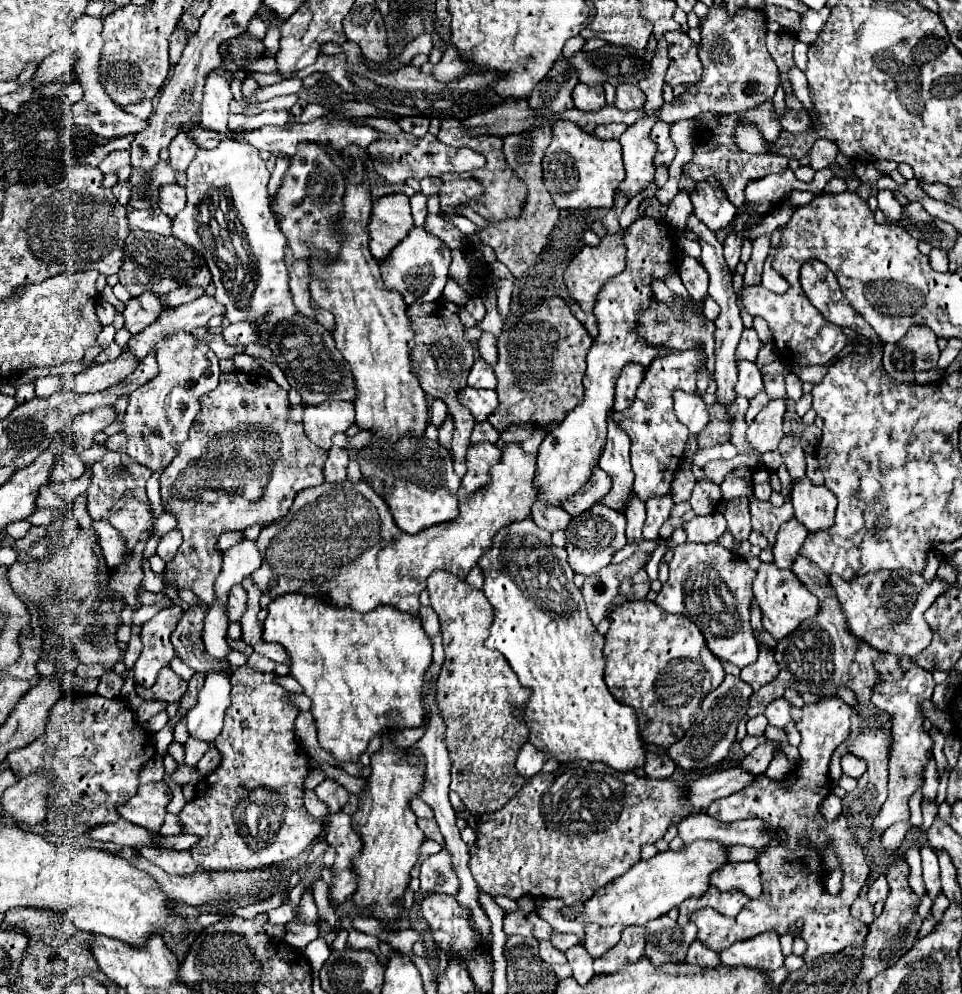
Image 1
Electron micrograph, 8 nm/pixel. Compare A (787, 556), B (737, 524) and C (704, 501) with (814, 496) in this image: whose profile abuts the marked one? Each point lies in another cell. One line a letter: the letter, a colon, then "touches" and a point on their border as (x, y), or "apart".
A: touches (802, 524)
B: apart
C: apart

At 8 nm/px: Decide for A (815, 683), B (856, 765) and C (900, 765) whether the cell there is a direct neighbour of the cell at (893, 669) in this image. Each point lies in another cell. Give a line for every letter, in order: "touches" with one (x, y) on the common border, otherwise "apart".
A: touches (875, 670)
B: apart
C: touches (900, 677)

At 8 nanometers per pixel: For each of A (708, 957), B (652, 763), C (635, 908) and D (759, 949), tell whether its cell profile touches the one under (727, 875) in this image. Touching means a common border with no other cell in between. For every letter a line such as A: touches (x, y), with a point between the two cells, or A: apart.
A: apart
B: apart
C: touches (717, 871)
D: apart

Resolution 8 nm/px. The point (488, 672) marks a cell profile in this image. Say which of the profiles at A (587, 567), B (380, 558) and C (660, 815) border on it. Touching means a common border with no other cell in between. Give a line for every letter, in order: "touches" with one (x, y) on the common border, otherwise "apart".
A: apart
B: touches (445, 571)
C: touches (506, 803)

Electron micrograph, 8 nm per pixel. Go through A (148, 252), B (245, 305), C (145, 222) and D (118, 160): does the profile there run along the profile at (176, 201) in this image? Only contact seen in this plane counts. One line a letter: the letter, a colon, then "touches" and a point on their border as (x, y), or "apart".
A: apart
B: touches (185, 203)
C: touches (165, 213)
D: apart

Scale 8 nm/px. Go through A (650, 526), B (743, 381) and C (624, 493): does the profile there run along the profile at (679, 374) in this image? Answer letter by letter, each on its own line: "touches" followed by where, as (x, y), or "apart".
A: touches (657, 496)
B: apart
C: touches (629, 450)

